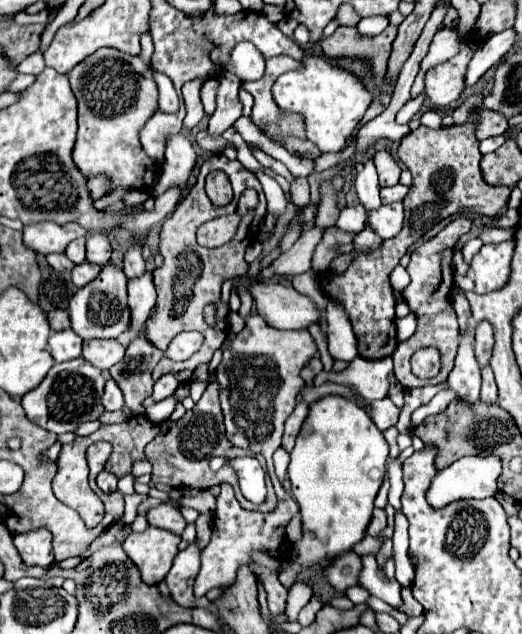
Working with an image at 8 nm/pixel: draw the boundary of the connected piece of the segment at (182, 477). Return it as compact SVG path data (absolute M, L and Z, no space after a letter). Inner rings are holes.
M210 382L206 392L202 394L200 402L192 410L188 410L178 422L168 420L168 422L160 424L160 434L146 446L146 458L152 464L152 482L154 484L162 482L162 484L168 484L170 488L202 488L202 490L206 490L206 488L212 488L216 484L228 482L236 490L238 502L244 510L273 511L277 505L277 497L269 475L267 500L258 507L242 496L236 474L234 474L232 468L224 466L222 470L212 472L210 466L208 466L212 456L238 458L238 456L244 456L244 454L246 454L244 450L232 446L230 440L226 438L224 422L222 422L222 410L220 410L220 402L218 402L218 382ZM186 426L190 426L190 428L186 428Z

